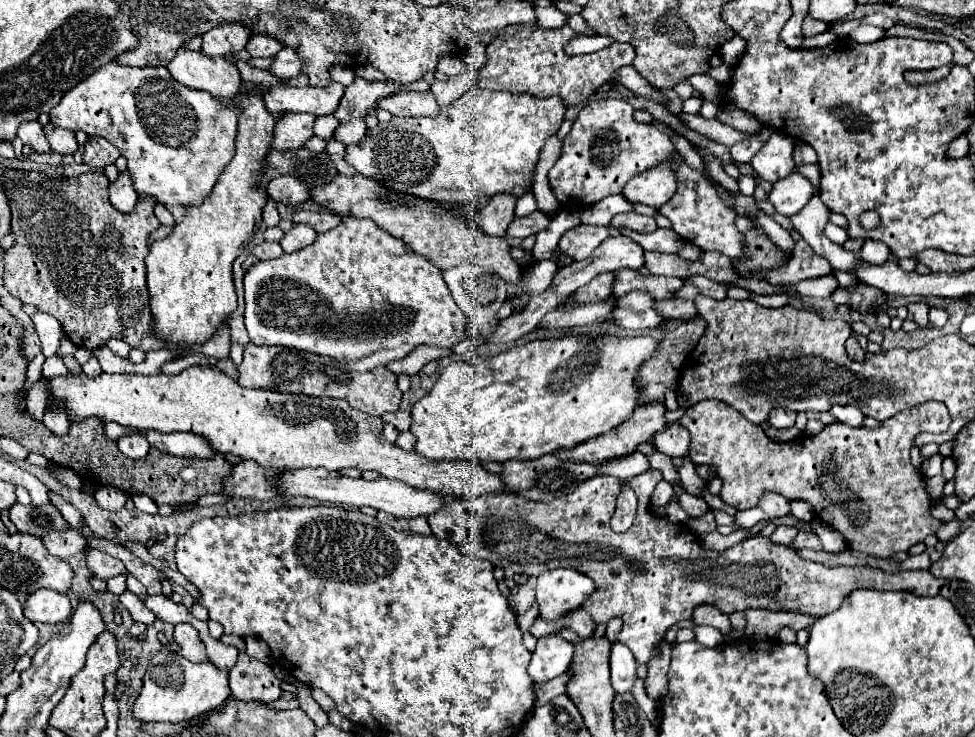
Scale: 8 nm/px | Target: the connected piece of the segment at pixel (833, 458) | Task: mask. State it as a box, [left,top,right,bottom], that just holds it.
[680,400,950,558]

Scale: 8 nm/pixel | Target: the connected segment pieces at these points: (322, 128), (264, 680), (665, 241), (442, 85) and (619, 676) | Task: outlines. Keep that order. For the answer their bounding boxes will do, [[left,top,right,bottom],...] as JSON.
[[314,114,338,140],[230,656,282,702],[622,228,688,252],[432,70,480,106],[610,644,636,694]]

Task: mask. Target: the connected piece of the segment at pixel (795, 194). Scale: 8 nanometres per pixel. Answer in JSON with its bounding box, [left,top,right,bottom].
[768,172,818,218]

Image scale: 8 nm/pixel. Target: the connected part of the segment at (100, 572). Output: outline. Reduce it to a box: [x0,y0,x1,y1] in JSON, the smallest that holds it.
[84,546,126,580]

